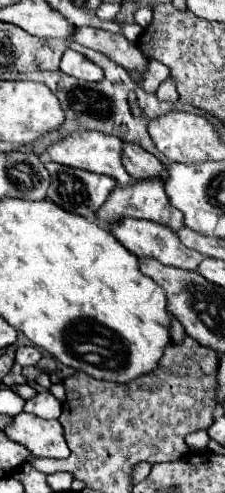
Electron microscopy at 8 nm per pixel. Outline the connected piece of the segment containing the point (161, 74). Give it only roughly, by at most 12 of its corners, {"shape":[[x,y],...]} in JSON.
{"shape":[[150,60],[141,88],[157,92],[169,77],[169,69]]}

